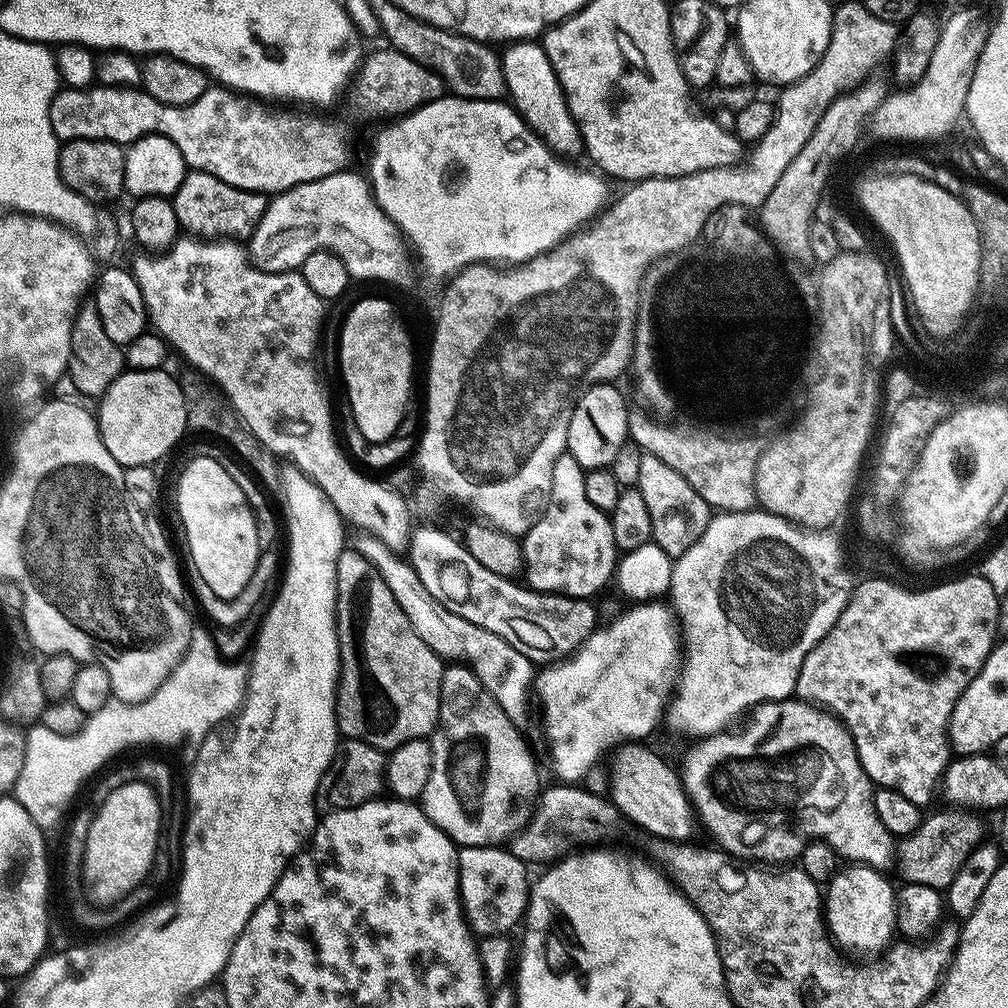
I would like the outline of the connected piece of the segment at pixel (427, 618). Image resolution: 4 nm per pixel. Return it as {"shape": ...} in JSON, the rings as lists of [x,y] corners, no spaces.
{"shape":[[[360,534],[354,543],[356,551],[365,557],[374,569],[375,575],[382,577],[386,586],[391,587],[391,593],[399,597],[399,603],[403,604],[406,618],[410,618],[410,626],[434,650],[440,657],[448,662],[465,662],[475,673],[476,677],[486,686],[486,690],[502,706],[502,710],[513,722],[520,719],[528,712],[528,696],[530,700],[530,689],[534,684],[534,664],[526,658],[526,654],[518,654],[506,638],[498,634],[490,634],[482,626],[474,626],[474,622],[466,622],[458,618],[418,578],[418,574],[408,563],[407,559],[401,558],[397,553],[389,550],[378,538],[367,534]]]}

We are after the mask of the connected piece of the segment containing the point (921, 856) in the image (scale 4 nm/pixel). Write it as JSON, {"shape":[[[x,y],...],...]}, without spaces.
{"shape":[[[944,806],[941,812],[936,812],[933,816],[925,815],[921,819],[918,830],[914,830],[912,836],[905,836],[898,844],[898,868],[904,871],[904,880],[907,883],[922,883],[924,886],[934,887],[939,890],[949,888],[958,872],[962,869],[976,848],[985,843],[984,824],[979,820],[975,811],[967,808],[958,808],[955,806]]]}

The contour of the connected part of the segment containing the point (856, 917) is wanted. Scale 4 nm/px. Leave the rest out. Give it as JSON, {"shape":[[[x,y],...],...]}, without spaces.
{"shape":[[[853,863],[836,872],[822,896],[822,915],[831,939],[852,952],[880,952],[893,943],[896,930],[897,889],[885,873],[866,864]]]}

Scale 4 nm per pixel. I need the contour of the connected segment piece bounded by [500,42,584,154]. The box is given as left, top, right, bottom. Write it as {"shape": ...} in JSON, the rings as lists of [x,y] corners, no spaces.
{"shape":[[[512,42],[500,56],[502,74],[505,76],[505,86],[510,103],[516,113],[528,123],[529,128],[557,154],[568,154],[564,152],[584,152],[584,143],[580,137],[578,126],[568,109],[568,103],[564,97],[562,86],[554,74],[554,66],[550,66],[550,58],[546,58],[544,45],[540,42]]]}

